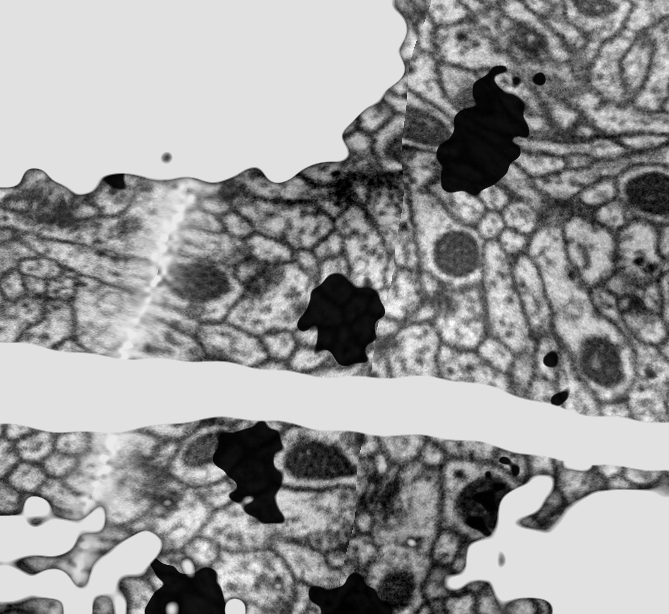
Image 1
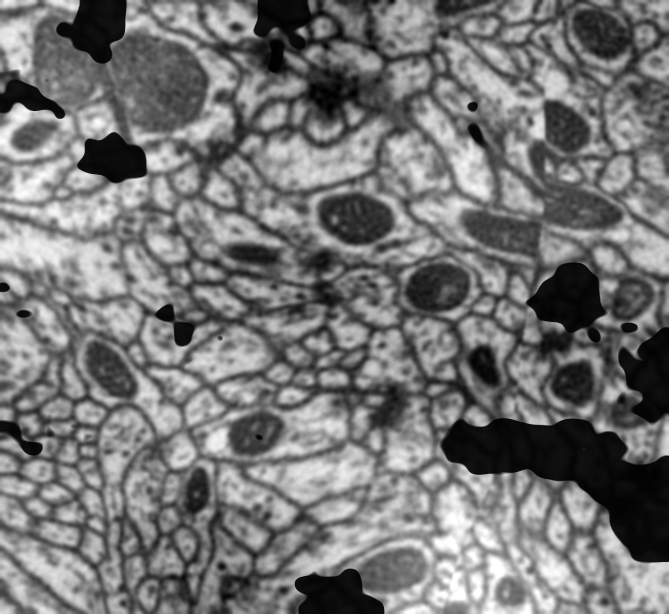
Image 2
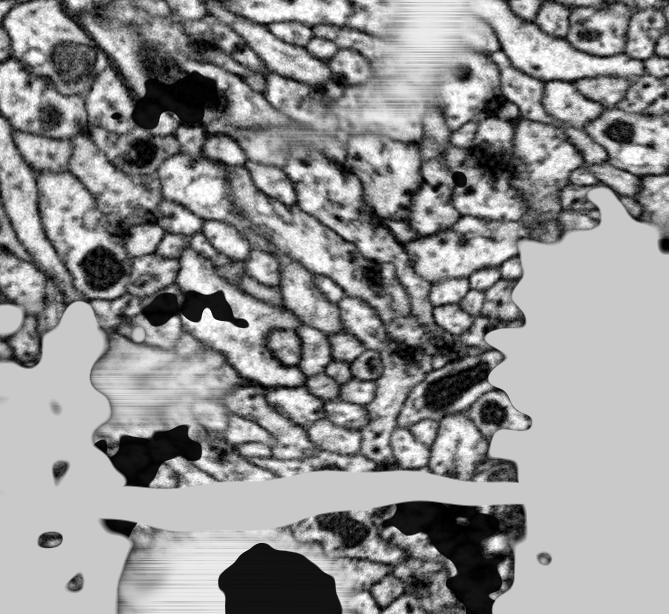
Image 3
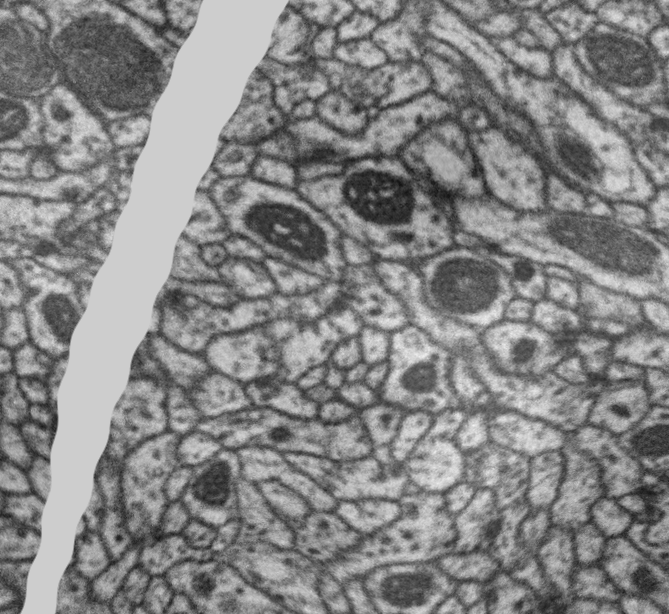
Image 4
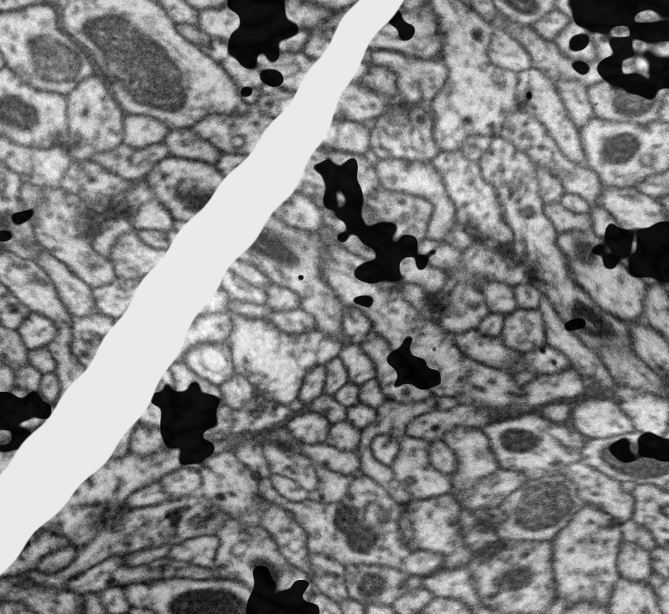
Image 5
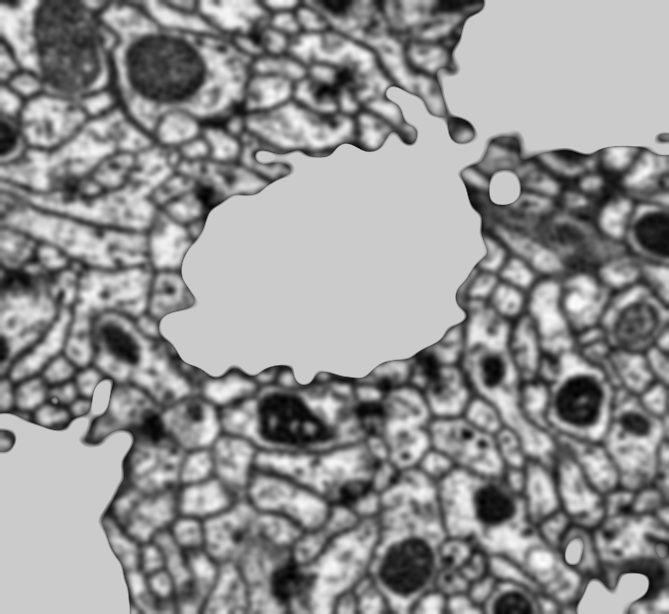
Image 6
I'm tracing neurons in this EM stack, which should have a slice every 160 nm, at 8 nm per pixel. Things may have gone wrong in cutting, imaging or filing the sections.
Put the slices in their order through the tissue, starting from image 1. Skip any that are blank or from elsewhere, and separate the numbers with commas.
1, 6, 2, 4, 5, 3

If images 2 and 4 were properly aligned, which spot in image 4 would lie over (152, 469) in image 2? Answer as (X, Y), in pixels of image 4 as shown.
(174, 458)

